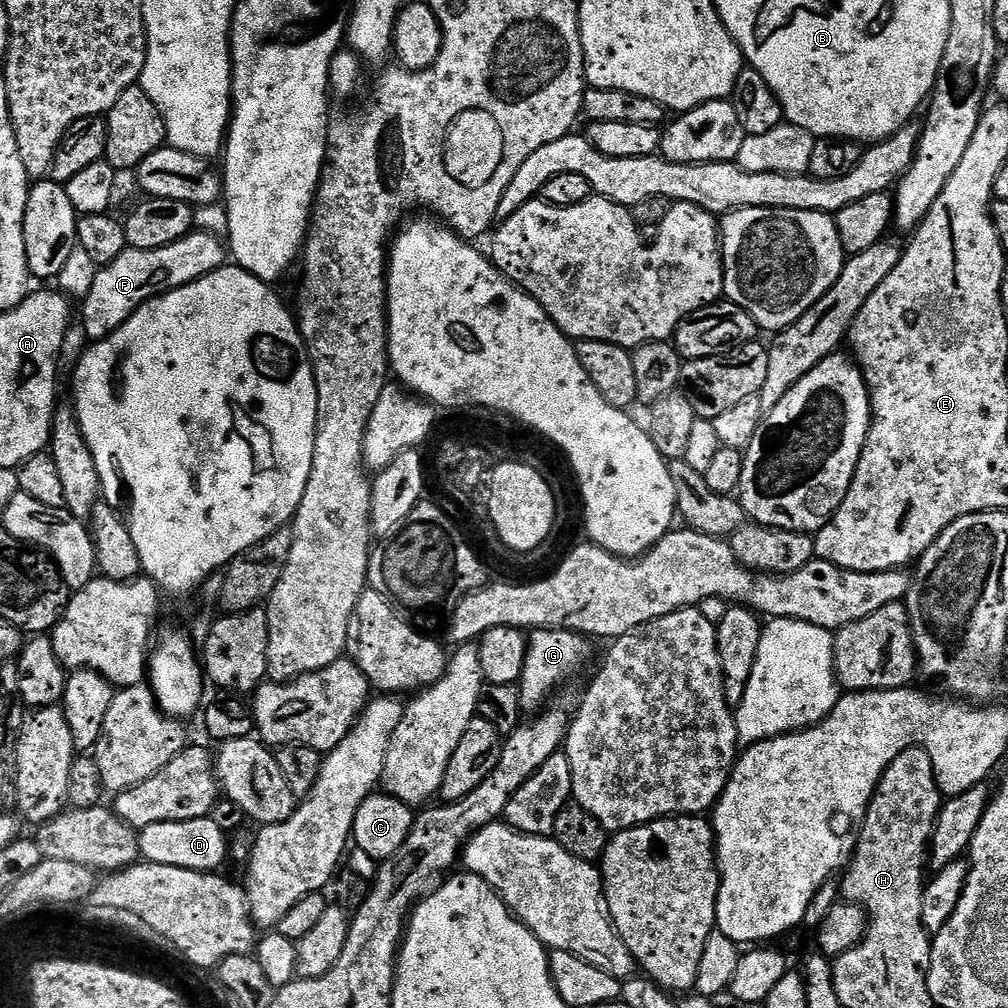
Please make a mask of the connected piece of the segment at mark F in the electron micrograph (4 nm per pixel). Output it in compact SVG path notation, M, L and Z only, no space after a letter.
M193 230L183 240L158 250L127 247L122 254L118 254L118 258L114 258L114 262L103 265L97 271L93 284L83 293L84 309L80 312L80 320L84 323L84 332L89 341L105 340L118 331L147 300L200 280L206 274L225 267L225 264L225 241L199 230Z

